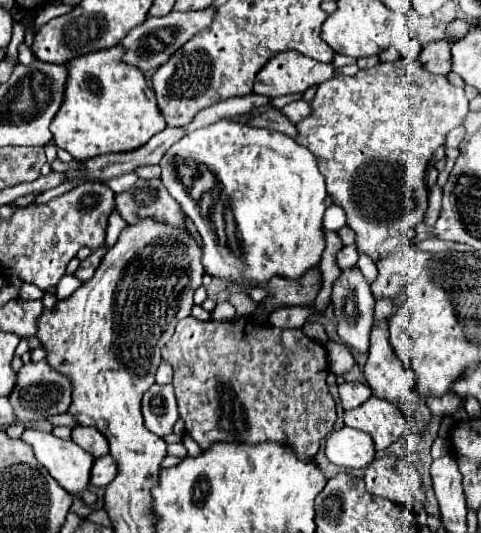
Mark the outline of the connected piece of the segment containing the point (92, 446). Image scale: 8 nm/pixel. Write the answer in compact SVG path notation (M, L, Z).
M75 427L73 433L71 433L71 439L83 447L85 451L89 451L95 459L97 457L103 457L109 453L109 443L105 439L105 435L101 435L97 429L93 427Z

